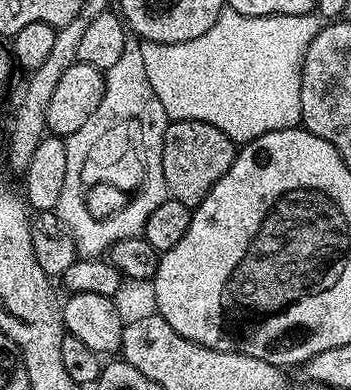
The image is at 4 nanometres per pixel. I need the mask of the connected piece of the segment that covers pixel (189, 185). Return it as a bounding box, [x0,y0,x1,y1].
[162,119,236,209]

